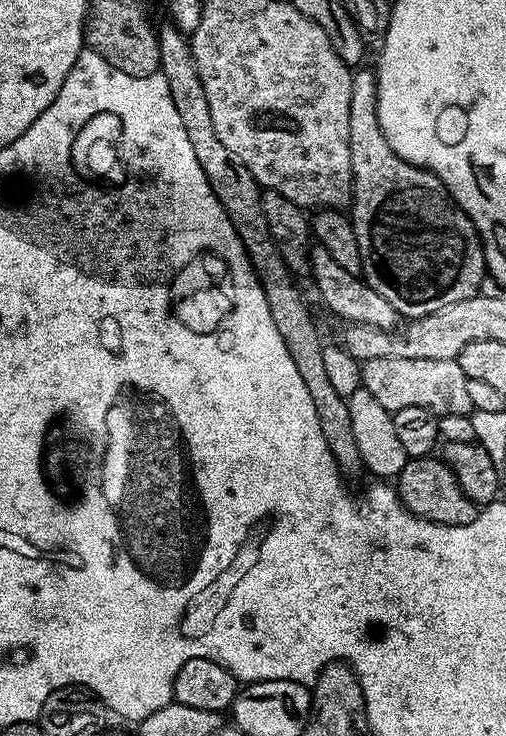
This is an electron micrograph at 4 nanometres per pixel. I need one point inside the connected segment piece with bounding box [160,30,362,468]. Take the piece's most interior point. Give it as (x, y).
(237, 191)

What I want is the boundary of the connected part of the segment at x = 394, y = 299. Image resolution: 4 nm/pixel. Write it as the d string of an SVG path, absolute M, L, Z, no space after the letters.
M357 71L352 78L352 97L350 98L350 162L352 163L352 202L350 205L350 221L352 229L356 231L358 246L363 251L367 271L372 271L370 283L372 289L382 298L386 298L396 307L397 313L404 318L428 316L442 306L450 306L450 302L462 302L466 298L477 295L481 291L480 283L486 280L486 265L484 262L484 243L480 241L480 234L472 224L472 219L459 208L452 195L446 190L444 183L426 168L411 164L393 150L390 142L384 137L384 131L376 113L376 77L372 72Z

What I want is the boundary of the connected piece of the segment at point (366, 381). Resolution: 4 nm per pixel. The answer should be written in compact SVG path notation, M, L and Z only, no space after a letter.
M383 356L381 360L367 361L362 368L363 387L391 414L410 406L431 408L437 414L467 413L470 405L465 380L456 360Z

